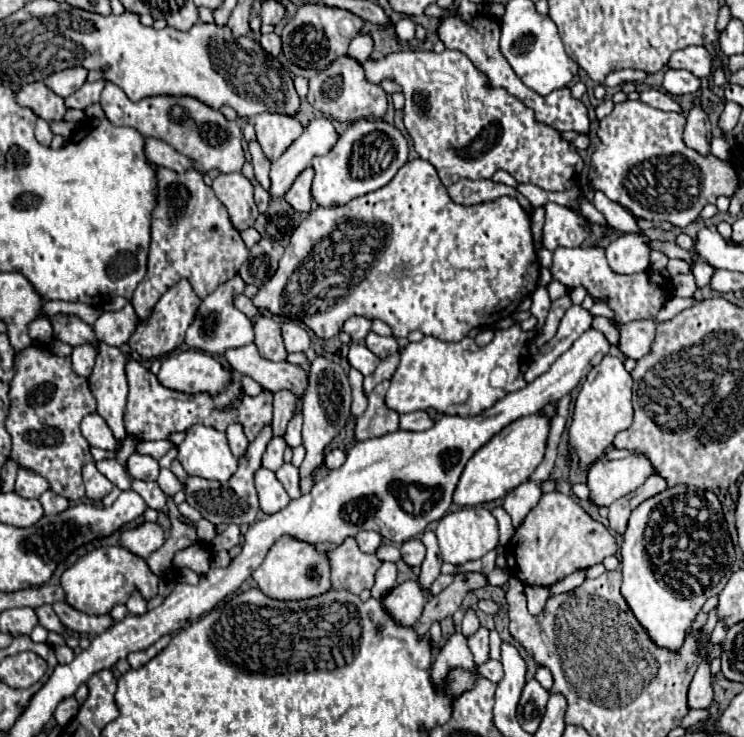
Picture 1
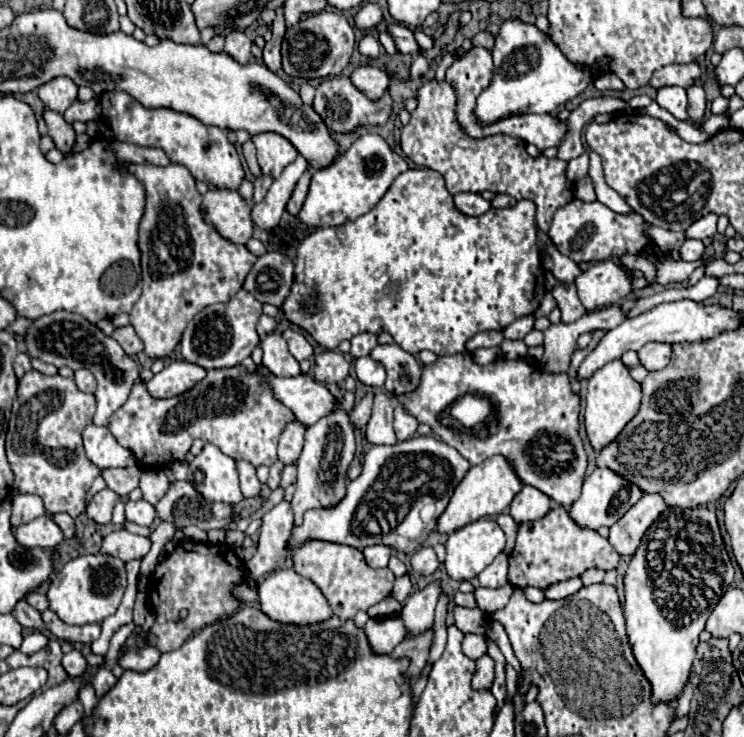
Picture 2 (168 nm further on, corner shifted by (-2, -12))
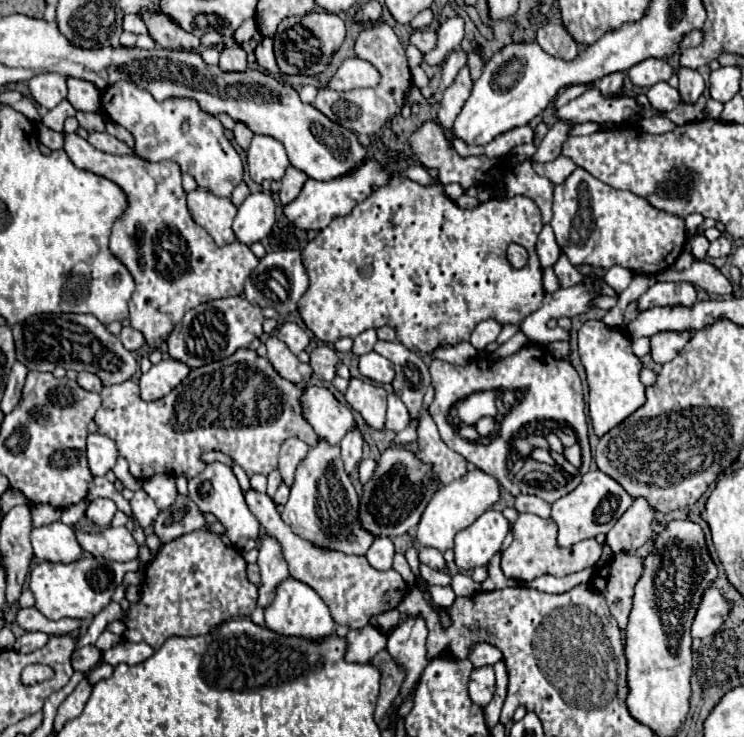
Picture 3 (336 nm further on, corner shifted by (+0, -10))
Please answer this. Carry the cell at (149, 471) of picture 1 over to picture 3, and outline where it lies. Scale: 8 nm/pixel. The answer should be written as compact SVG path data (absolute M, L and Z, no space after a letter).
M155 474L147 480L143 480L143 490L155 500L155 504L159 508L163 506L171 506L171 502L177 496L177 488L175 488L175 478L169 474Z

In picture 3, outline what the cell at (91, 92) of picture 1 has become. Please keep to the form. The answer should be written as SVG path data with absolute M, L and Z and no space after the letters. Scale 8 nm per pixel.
M63 100L59 106L55 106L53 110L49 110L49 112L43 116L41 122L43 122L47 128L51 128L51 130L61 132L61 130L63 130L63 124L65 124L65 120L67 120L69 116L75 116L75 108L73 108L67 100Z

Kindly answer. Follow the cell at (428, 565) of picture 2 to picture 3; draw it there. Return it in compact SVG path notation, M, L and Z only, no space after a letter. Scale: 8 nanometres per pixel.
M421 546L419 548L419 562L423 562L423 564L427 564L429 568L433 568L433 570L445 570L445 558L443 558L443 554L439 552L439 550L435 550L435 548L425 548L425 546Z

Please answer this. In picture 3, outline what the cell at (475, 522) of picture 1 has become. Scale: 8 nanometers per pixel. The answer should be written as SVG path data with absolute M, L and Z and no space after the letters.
M487 510L469 528L455 536L455 564L459 570L467 572L477 566L489 564L493 554L499 552L501 542L509 530L509 522L501 512Z

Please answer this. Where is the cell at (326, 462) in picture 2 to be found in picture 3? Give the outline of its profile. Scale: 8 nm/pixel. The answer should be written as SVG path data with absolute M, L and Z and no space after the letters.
M319 438L295 472L295 482L291 486L291 496L281 512L281 518L295 534L315 542L317 546L341 550L345 554L365 554L375 538L359 526L355 510L359 508L359 496L343 468L341 448Z

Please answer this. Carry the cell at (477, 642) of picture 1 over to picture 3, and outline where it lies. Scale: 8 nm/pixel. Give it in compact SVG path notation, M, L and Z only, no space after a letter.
M493 666L473 668L471 678L469 678L469 696L471 696L471 700L479 706L487 706L493 698L493 692L495 692Z

